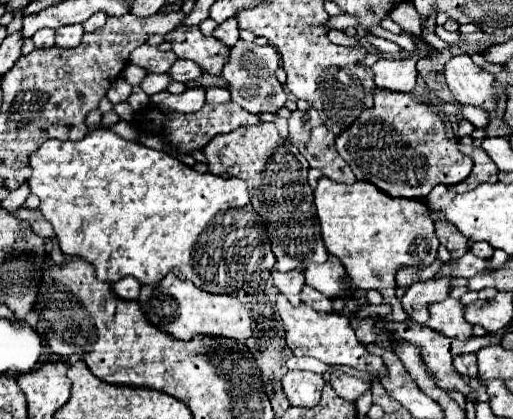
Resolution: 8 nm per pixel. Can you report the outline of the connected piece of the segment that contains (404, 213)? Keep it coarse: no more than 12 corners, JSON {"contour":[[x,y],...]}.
{"contour":[[322,177],[322,239],[390,319],[398,267],[436,259],[428,205]]}

